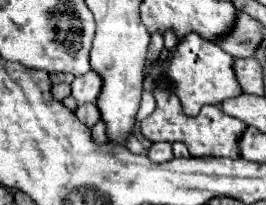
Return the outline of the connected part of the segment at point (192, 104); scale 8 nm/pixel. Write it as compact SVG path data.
M188 34L188 36L184 36L184 40L180 40L180 42L176 44L176 48L170 52L170 56L168 56L168 60L166 60L164 64L154 64L154 66L150 68L148 78L146 78L146 82L144 82L144 94L142 94L142 102L140 102L140 110L138 110L138 114L136 114L136 120L140 122L140 120L144 120L144 118L148 118L148 116L152 114L152 88L162 88L162 90L174 92L174 94L178 96L180 104L182 104L184 114L188 114L188 116L196 116L204 104L220 106L226 98L236 98L236 96L240 96L240 94L242 94L242 88L240 88L240 84L238 84L238 80L236 80L232 62L234 62L234 58L228 56L218 44L208 42L208 40L200 38L198 34Z

